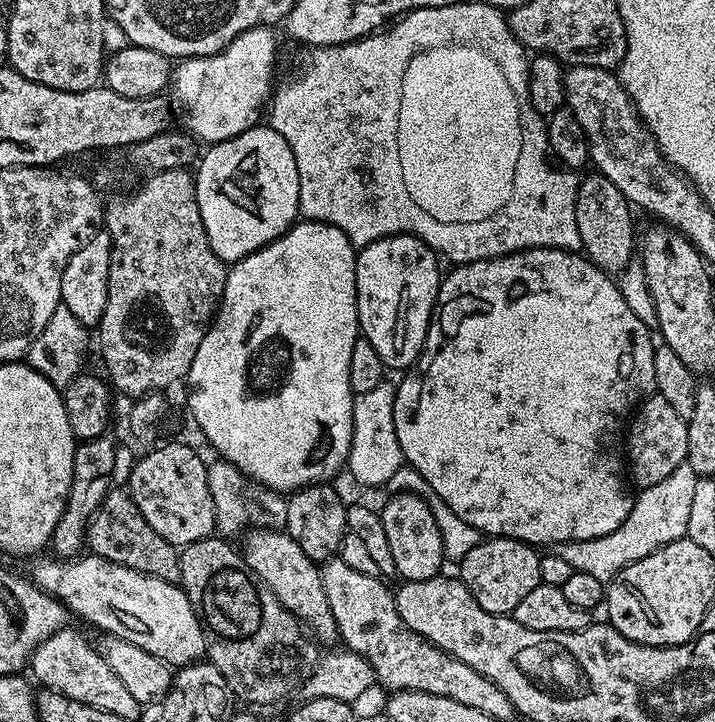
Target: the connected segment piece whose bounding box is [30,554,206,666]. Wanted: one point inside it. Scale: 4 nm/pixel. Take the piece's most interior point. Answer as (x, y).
(156, 614)

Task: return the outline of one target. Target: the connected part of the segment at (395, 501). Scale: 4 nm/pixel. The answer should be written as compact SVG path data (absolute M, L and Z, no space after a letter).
M397 492L387 497L384 508L379 509L382 530L386 530L386 542L390 546L390 558L394 558L396 576L401 581L425 580L441 575L446 557L442 536L434 520L430 506L422 496L412 492Z

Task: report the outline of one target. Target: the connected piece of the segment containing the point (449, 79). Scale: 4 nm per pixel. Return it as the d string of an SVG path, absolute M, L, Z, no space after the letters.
M453 2L450 6L416 8L396 23L387 30L377 31L362 40L353 40L351 44L324 46L319 50L309 51L312 53L305 58L300 76L294 77L281 88L279 85L271 97L270 127L278 130L278 134L282 134L286 142L290 142L290 150L294 150L294 162L298 162L300 216L305 220L338 226L338 230L342 230L342 234L350 238L353 248L357 250L378 238L416 236L445 261L456 260L452 262L465 264L489 260L495 256L508 256L524 248L561 248L567 252L580 252L576 221L576 191L580 180L575 171L551 168L548 165L548 126L545 117L537 114L530 102L529 57L524 45L509 28L505 13L499 8L491 8L486 2Z

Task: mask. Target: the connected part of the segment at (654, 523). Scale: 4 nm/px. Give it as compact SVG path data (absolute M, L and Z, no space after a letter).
M685 462L678 465L669 477L648 487L641 487L633 499L626 522L602 538L571 540L555 545L555 552L571 566L573 572L591 574L602 581L613 580L626 566L654 554L662 546L687 537L686 526L690 522L690 505L694 499L694 486L698 477Z

